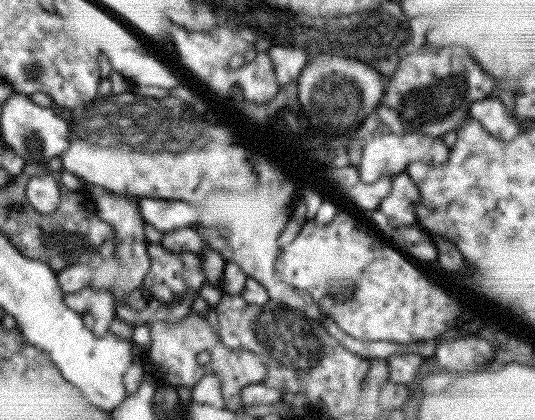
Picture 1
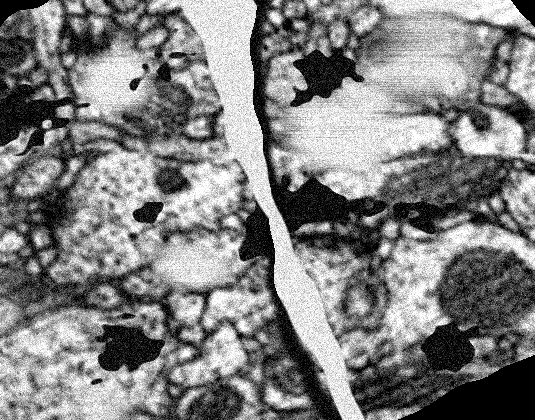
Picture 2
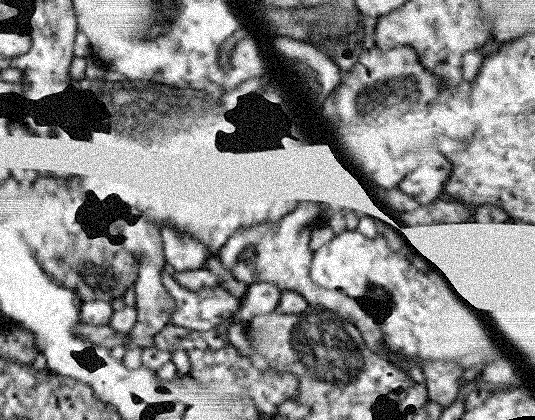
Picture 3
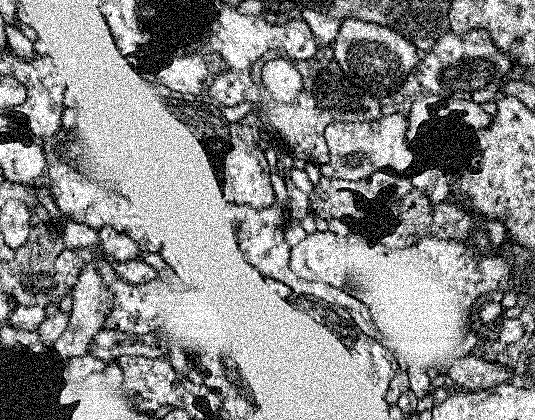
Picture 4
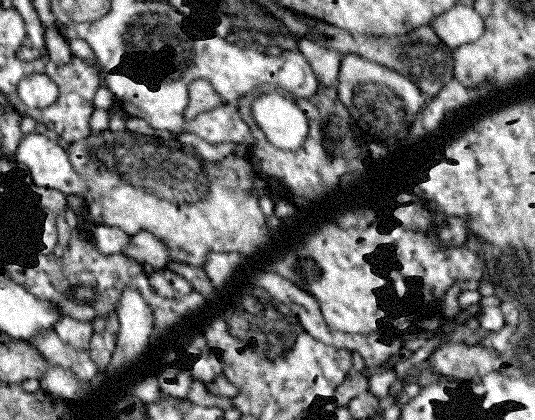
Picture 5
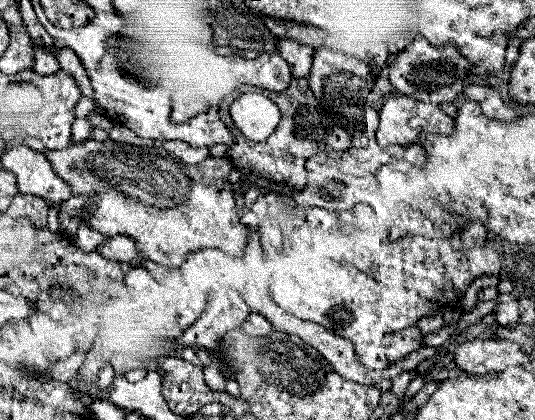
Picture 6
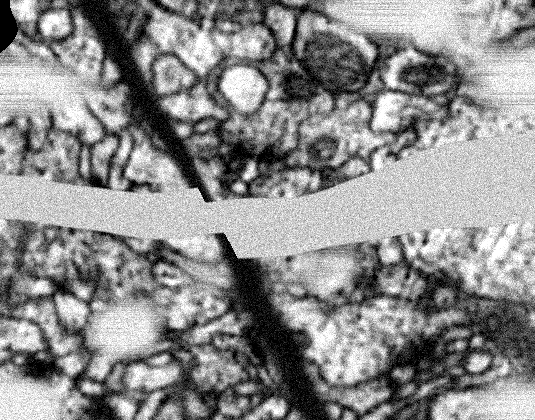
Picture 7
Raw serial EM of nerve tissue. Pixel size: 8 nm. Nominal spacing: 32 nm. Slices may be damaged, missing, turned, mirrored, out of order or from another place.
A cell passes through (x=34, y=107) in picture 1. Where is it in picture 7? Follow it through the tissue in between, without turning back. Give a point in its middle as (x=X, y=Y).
(x=69, y=111)

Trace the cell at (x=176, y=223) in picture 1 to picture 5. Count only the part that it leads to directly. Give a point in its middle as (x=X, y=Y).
(x=146, y=248)

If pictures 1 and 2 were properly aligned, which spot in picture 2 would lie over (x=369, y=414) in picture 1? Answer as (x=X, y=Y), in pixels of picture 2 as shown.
(x=53, y=75)

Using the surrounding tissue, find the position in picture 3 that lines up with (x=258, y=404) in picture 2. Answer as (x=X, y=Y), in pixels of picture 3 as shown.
(x=345, y=79)

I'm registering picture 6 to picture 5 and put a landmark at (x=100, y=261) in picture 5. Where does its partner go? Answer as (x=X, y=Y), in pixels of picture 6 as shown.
(x=79, y=263)

